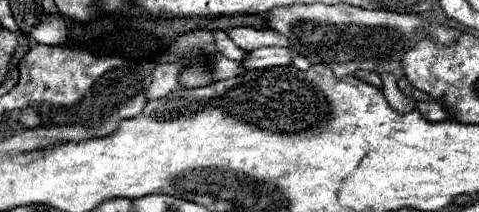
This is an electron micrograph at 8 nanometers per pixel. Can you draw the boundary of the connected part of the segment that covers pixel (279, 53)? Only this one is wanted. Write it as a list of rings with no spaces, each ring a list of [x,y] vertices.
[[[258,48],[248,52],[248,56],[242,60],[242,66],[246,70],[252,68],[272,68],[272,66],[288,66],[292,62],[290,48]]]

